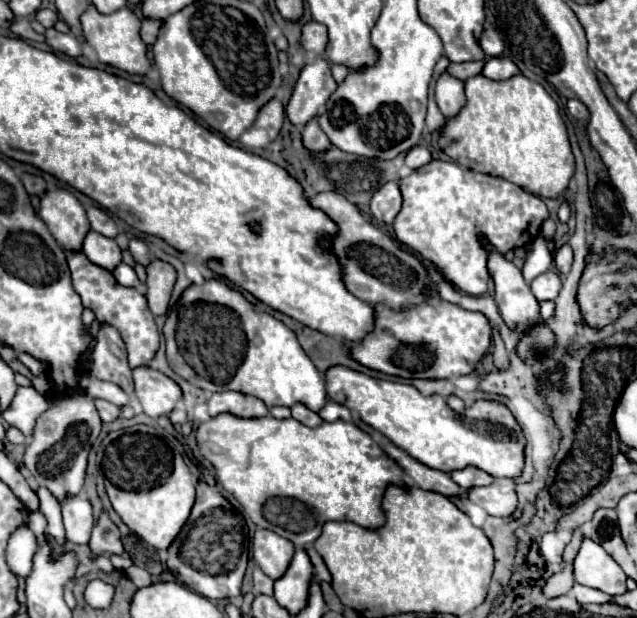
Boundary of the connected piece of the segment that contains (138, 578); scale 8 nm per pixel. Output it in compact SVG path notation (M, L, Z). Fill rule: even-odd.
M130 566L130 568L126 570L126 576L128 576L138 588L146 588L148 584L152 584L152 576L150 576L146 570L138 568L138 566Z

